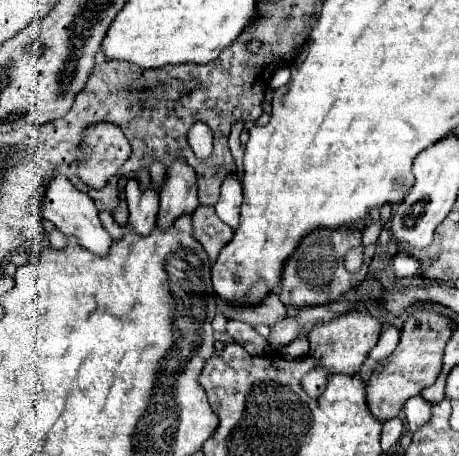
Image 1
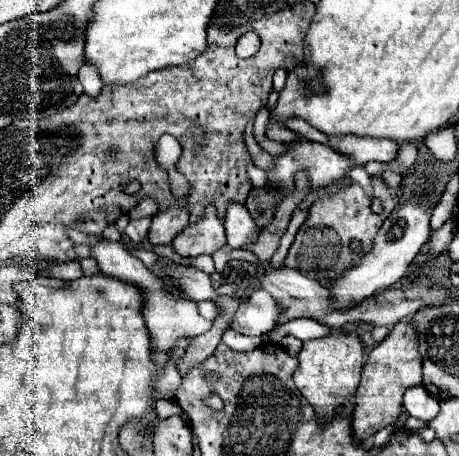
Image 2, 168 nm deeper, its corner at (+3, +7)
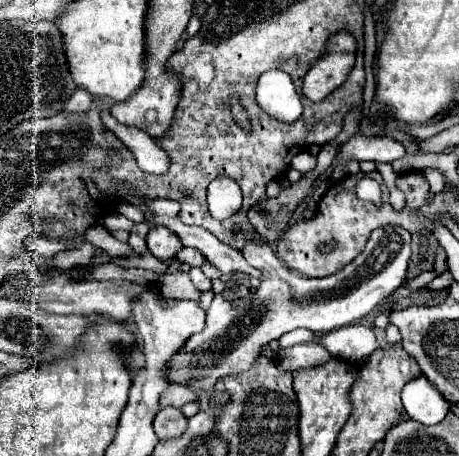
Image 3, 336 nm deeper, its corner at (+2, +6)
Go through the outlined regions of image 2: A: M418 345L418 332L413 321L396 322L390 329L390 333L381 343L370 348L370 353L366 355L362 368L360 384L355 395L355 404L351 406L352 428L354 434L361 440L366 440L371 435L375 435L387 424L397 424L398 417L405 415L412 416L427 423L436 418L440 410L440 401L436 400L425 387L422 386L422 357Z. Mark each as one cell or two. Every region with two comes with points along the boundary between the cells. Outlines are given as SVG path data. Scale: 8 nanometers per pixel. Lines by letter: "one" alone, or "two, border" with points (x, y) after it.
A: two, border (421, 385), (413, 385), (402, 395), (401, 406), (404, 412)

